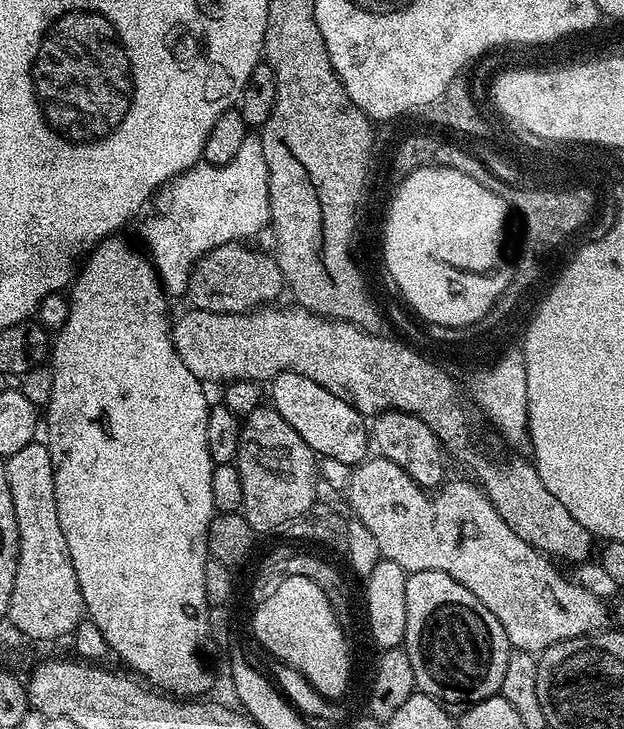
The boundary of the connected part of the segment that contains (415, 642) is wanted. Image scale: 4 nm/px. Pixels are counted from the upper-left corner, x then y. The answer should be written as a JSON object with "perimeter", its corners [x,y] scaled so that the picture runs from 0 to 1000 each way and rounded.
{"perimeter":[[[683,782],[654,790],[651,870],[644,888],[657,903],[657,914],[663,914],[668,945],[713,967],[755,968],[803,948],[817,893],[811,864],[804,864],[804,853],[798,853],[798,848],[792,848],[792,842],[785,842],[785,837],[779,837],[779,831],[772,831],[772,826],[766,826],[753,809],[747,809],[747,804],[728,798],[728,793],[712,785]]]}

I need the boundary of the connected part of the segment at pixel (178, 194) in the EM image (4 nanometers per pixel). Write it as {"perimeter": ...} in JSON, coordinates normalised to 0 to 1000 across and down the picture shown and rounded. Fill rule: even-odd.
{"perimeter":[[[401,184],[388,195],[381,211],[375,211],[375,222],[343,228],[319,224],[293,236],[274,248],[276,265],[269,269],[269,287],[244,296],[231,307],[231,335],[234,350],[244,359],[256,388],[263,391],[271,407],[293,407],[301,399],[301,387],[308,366],[337,343],[357,335],[375,335],[396,331],[396,324],[415,325],[421,313],[433,307],[433,272],[429,270],[429,229],[426,211],[420,211],[420,195],[415,185]]]}

